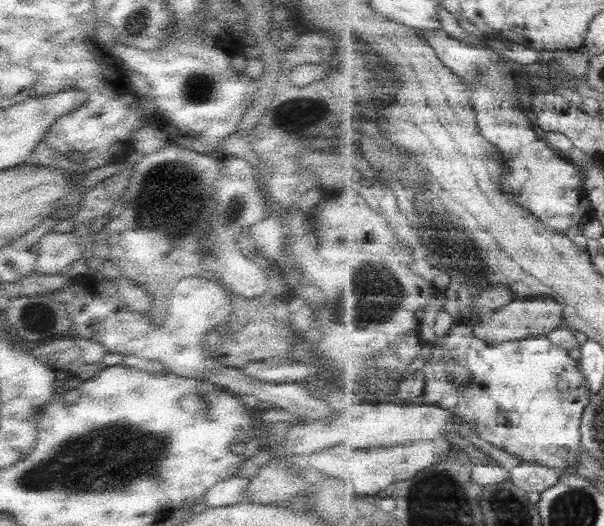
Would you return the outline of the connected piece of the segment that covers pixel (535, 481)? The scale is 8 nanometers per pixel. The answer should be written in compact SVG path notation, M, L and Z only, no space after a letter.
M522 462L511 471L512 482L527 493L544 491L556 486L564 472L538 463Z

